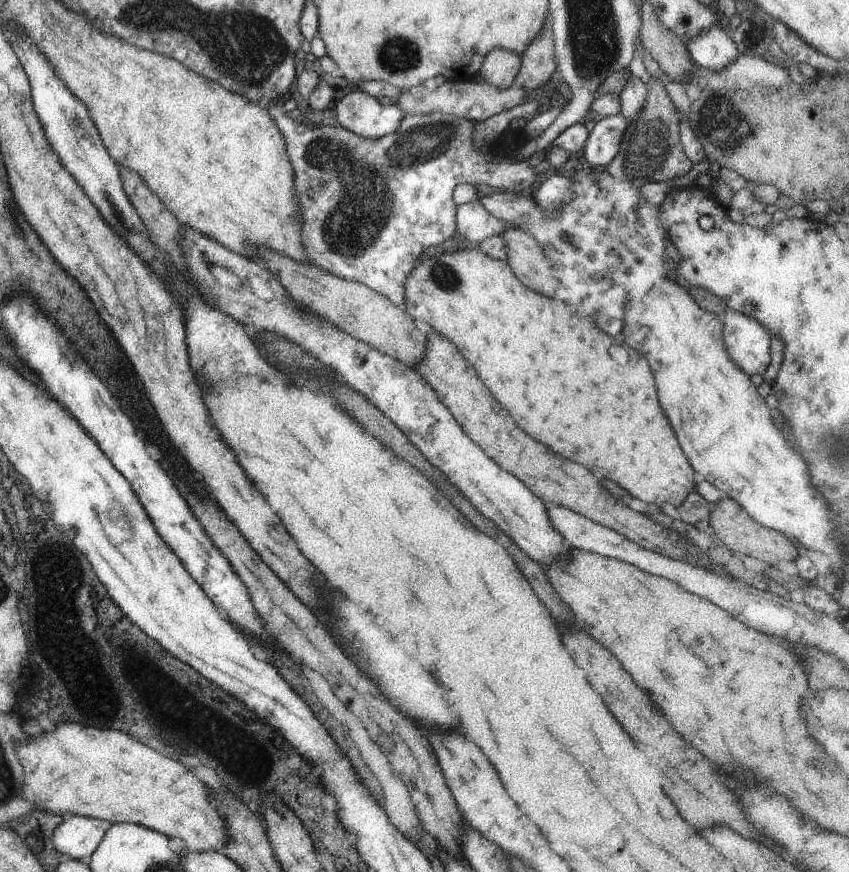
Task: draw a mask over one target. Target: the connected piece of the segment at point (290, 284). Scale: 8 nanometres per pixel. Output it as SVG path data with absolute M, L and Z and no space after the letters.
M249 245L244 253L250 253L248 259L270 270L290 297L334 323L336 328L342 329L352 338L369 344L378 352L404 362L405 365L415 367L418 362L422 362L422 356L426 354L427 334L416 327L414 318L407 313L403 305L394 304L365 284L338 278L316 265L296 262L290 257L276 253L275 250Z

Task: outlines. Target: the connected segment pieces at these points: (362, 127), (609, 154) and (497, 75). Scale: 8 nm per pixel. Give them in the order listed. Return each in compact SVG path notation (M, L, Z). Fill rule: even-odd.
M361 89L346 94L333 107L341 126L364 138L392 134L407 116L396 103L382 104L371 92Z
M621 113L604 117L589 132L583 156L593 168L606 168L620 152L629 120Z
M492 48L486 54L480 74L494 88L508 88L520 70L522 58L508 48Z

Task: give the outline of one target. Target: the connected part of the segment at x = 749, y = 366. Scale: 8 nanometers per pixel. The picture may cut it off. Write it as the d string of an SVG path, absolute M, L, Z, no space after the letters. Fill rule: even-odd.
M726 309L723 319L722 342L733 363L746 374L764 375L770 364L772 334L758 320Z

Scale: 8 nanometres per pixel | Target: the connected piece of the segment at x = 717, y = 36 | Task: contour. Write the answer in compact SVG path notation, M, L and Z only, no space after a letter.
M721 25L714 26L710 30L702 30L698 36L694 36L688 42L687 49L695 64L712 72L726 68L740 55L734 40L721 28Z

